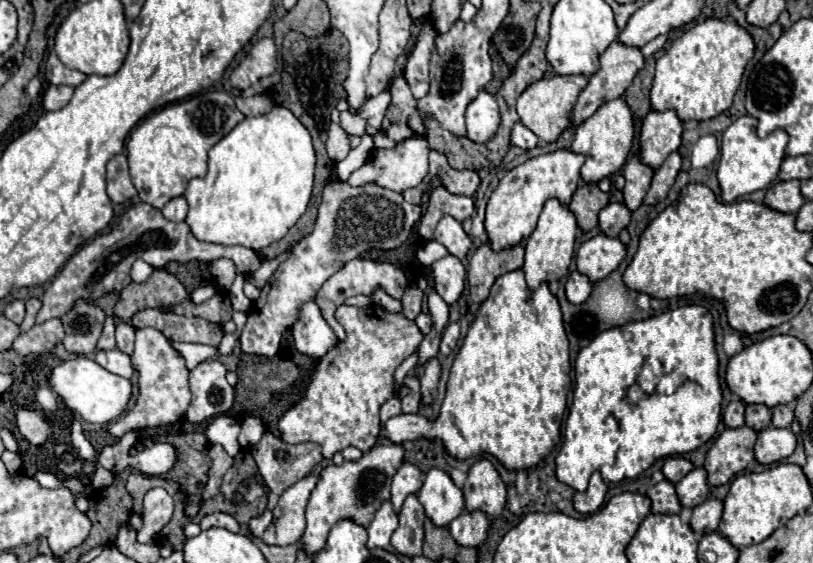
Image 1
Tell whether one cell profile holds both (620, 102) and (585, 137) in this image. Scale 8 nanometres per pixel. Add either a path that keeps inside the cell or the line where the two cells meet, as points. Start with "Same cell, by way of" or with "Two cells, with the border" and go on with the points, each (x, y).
Same cell, by way of (599, 119)

